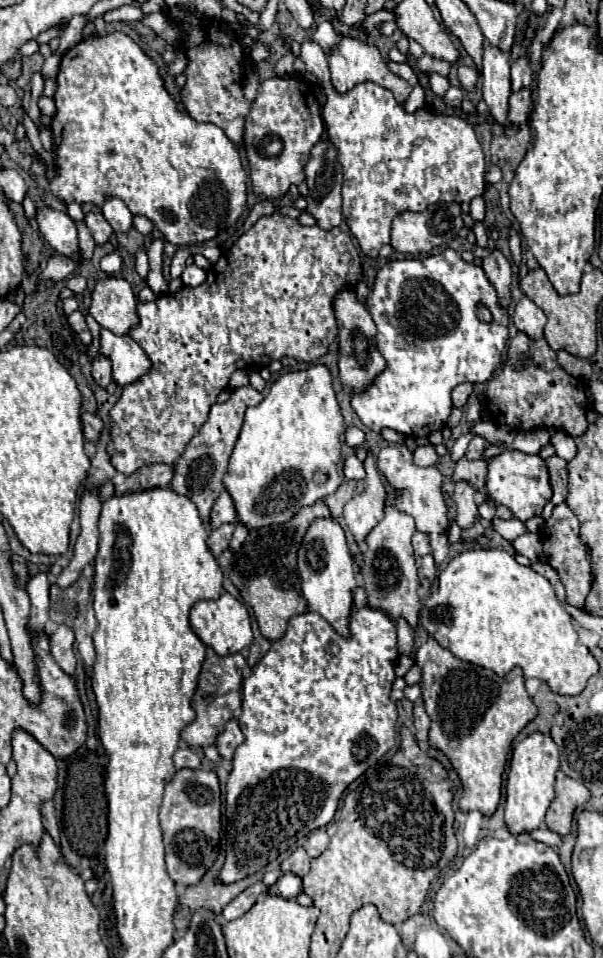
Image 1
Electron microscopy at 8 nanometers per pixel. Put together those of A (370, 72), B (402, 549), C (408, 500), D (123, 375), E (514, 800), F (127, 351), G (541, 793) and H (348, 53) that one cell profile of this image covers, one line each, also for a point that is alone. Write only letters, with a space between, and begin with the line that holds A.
A H
B
C
D F
E G

